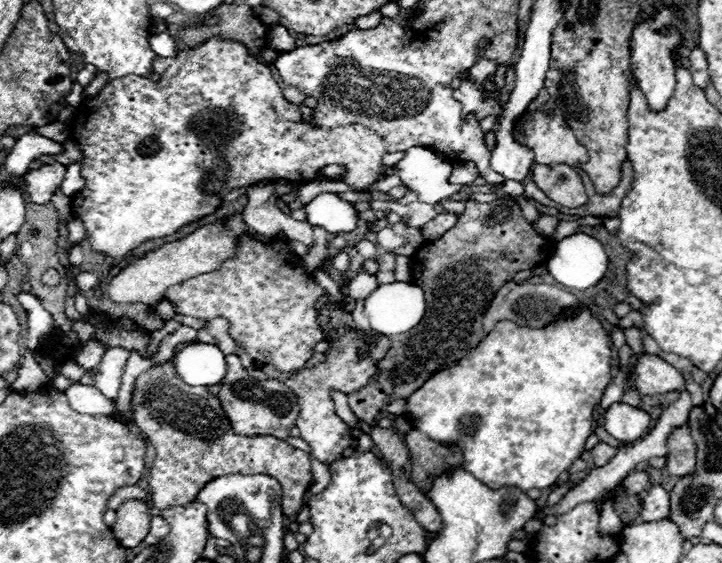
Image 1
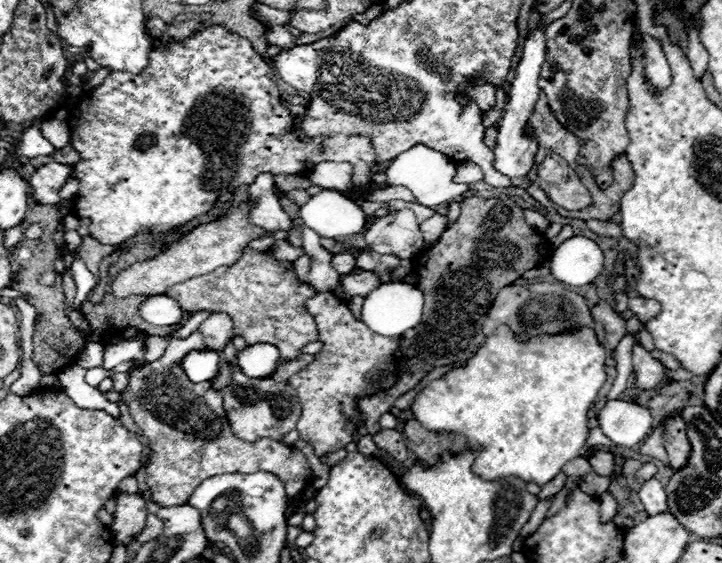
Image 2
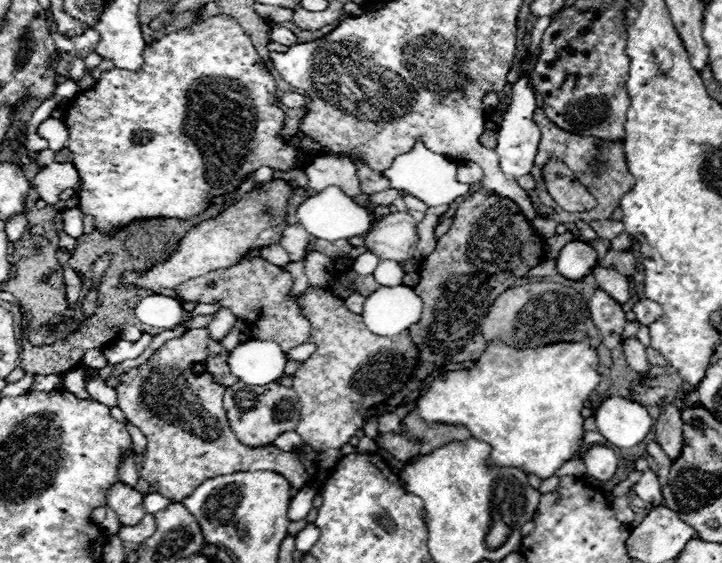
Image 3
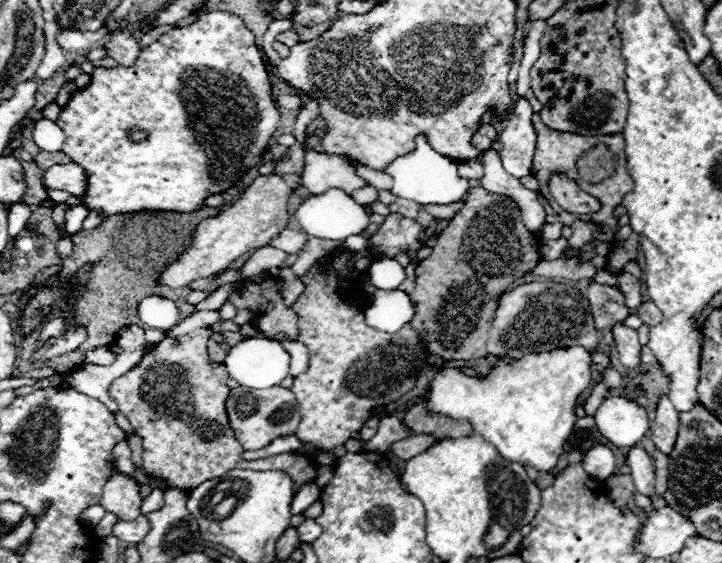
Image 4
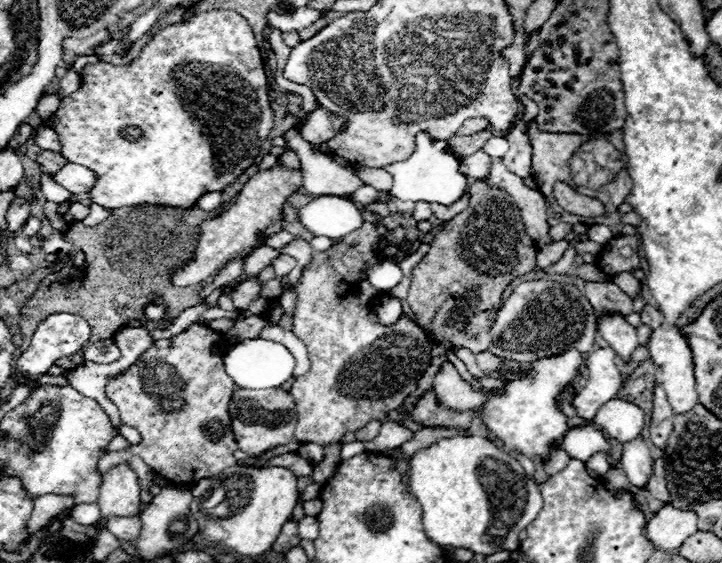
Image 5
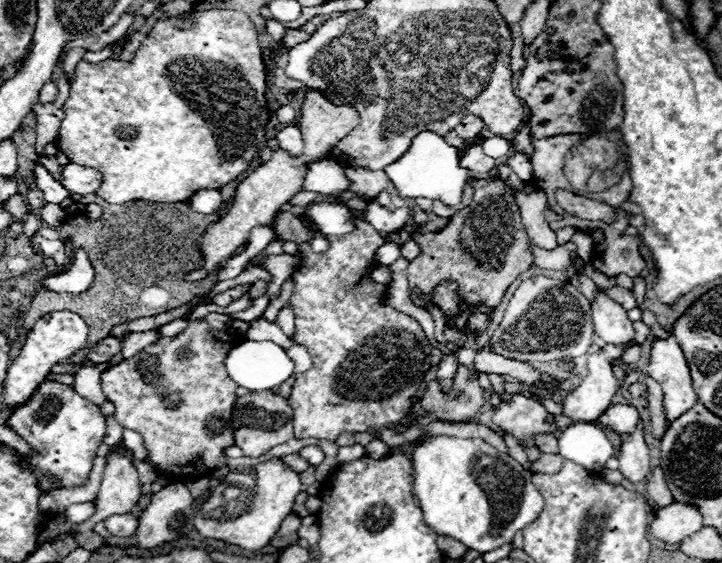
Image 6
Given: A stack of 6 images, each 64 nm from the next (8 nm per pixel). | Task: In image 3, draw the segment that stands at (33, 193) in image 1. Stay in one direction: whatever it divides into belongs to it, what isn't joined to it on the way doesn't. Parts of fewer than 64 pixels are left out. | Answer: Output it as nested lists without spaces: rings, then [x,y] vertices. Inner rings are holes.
[[[66,162],[66,164],[50,164],[40,168],[40,172],[34,176],[32,184],[36,186],[40,200],[44,200],[46,204],[54,206],[60,198],[60,192],[66,188],[80,188],[80,178],[78,178],[78,170],[74,168],[74,164]]]

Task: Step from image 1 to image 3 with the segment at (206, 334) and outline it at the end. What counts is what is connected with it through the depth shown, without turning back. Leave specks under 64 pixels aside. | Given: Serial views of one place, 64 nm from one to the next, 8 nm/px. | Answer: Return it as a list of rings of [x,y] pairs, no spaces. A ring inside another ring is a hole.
[[[220,308],[220,310],[214,314],[212,322],[206,326],[206,330],[208,330],[208,334],[210,334],[210,340],[222,342],[224,336],[226,336],[228,332],[232,332],[234,324],[236,324],[234,314],[232,314],[230,310],[226,310],[226,308]]]

